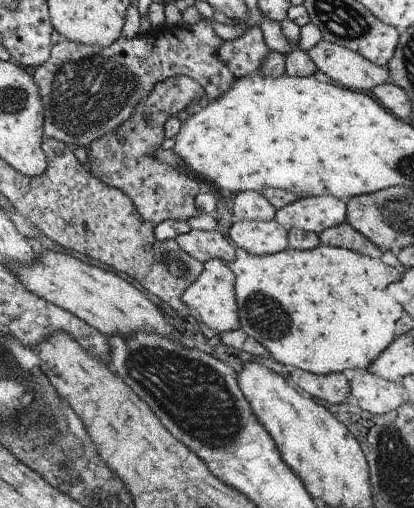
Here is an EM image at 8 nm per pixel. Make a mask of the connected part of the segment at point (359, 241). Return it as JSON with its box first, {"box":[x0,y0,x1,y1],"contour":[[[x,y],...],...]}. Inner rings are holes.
{"box":[318,221,383,257],"contour":[[[346,221],[341,225],[322,231],[318,236],[321,244],[349,248],[369,257],[381,257],[383,252],[370,239],[355,231]]]}

